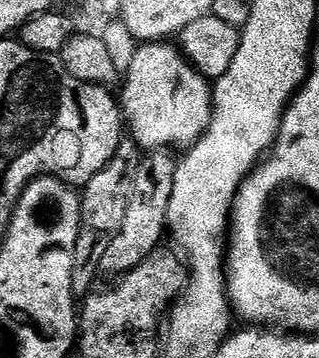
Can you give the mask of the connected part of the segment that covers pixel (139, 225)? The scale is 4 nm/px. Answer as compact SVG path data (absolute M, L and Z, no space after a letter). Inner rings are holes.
M155 150L147 154L138 166L138 172L132 181L132 197L128 197L128 214L124 216L120 233L112 245L108 245L108 253L104 253L101 265L103 272L115 271L115 276L118 277L125 275L155 254L159 250L158 242L167 238L168 201L172 201L172 185L179 165L179 160L170 155L173 154L169 150Z

